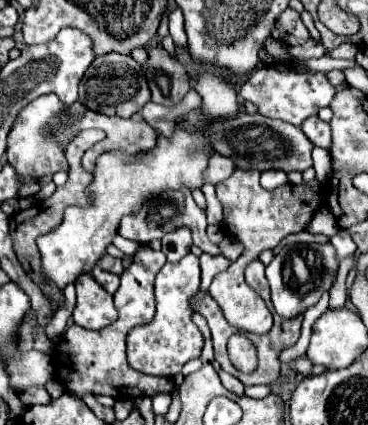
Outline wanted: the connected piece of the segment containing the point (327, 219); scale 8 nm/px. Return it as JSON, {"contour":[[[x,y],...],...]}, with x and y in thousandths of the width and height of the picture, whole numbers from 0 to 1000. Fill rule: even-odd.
{"contour":[[[872,489],[867,504],[856,504],[856,513],[840,522],[834,541],[845,551],[878,551],[878,555],[910,555],[921,546],[921,532],[910,522],[910,508],[889,494],[889,489]]]}

